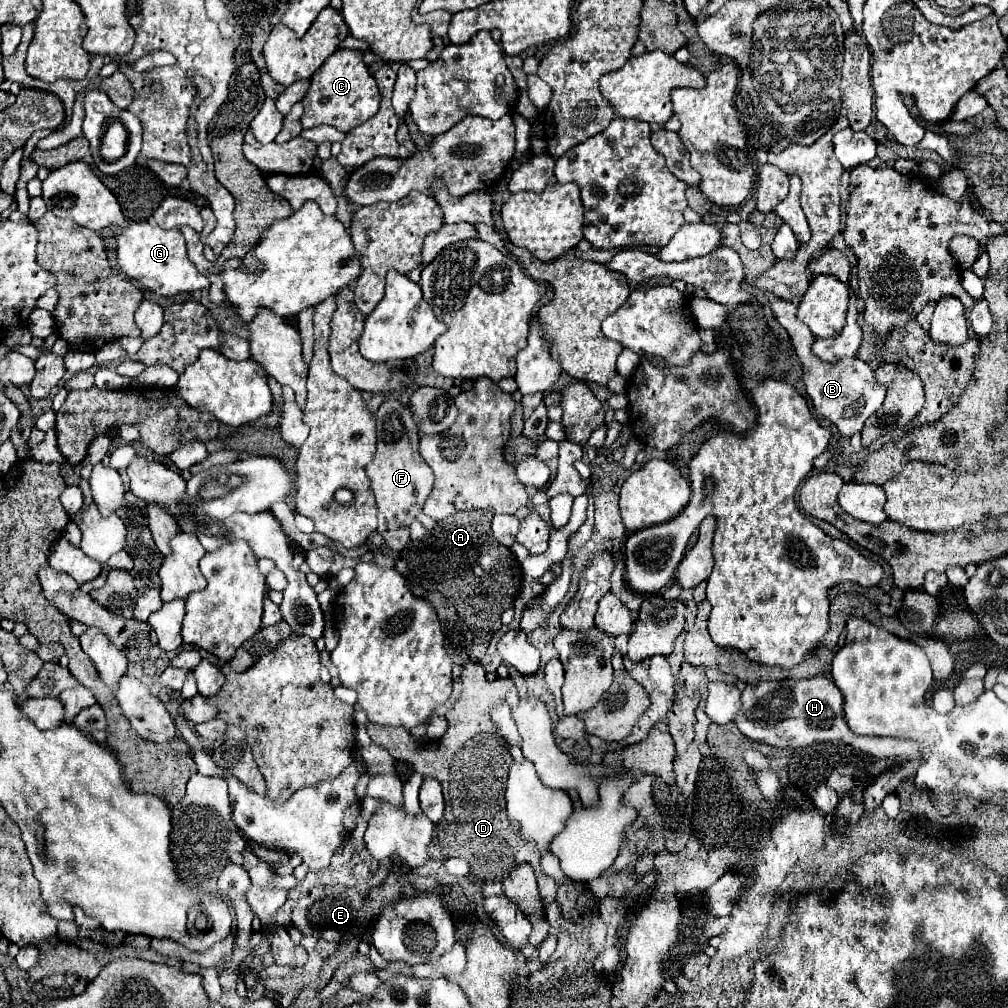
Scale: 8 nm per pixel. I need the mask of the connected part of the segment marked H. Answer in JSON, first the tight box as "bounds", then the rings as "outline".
{"bounds":[735,676,919,758],"outline":[[[815,676],[811,680],[777,680],[747,684],[741,696],[741,710],[735,718],[735,724],[743,736],[757,742],[767,742],[777,748],[801,748],[813,742],[839,740],[851,744],[861,752],[869,752],[875,758],[919,758],[915,742],[877,736],[855,736],[845,724],[843,696],[833,684],[833,680],[829,680],[827,676]]]}

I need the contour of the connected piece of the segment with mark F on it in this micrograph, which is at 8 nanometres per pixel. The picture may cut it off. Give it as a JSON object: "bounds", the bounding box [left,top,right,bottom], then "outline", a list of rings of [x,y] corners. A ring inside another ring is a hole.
{"bounds":[365,398,433,550],"outline":[[[389,398],[379,406],[375,422],[377,452],[373,460],[365,466],[365,472],[371,480],[371,488],[377,500],[377,532],[385,538],[385,544],[389,548],[401,550],[409,542],[409,524],[415,520],[415,514],[423,508],[423,502],[427,500],[433,488],[433,472],[417,450],[419,432],[411,406],[405,406],[399,400]]]}

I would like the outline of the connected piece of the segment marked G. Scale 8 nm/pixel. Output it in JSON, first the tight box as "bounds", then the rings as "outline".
{"bounds":[117,222,209,296],"outline":[[[129,222],[129,226],[117,236],[117,262],[123,272],[141,282],[153,294],[175,296],[181,292],[195,292],[209,286],[207,276],[199,274],[195,264],[189,260],[185,250],[183,234],[175,230],[163,230],[149,222]]]}

